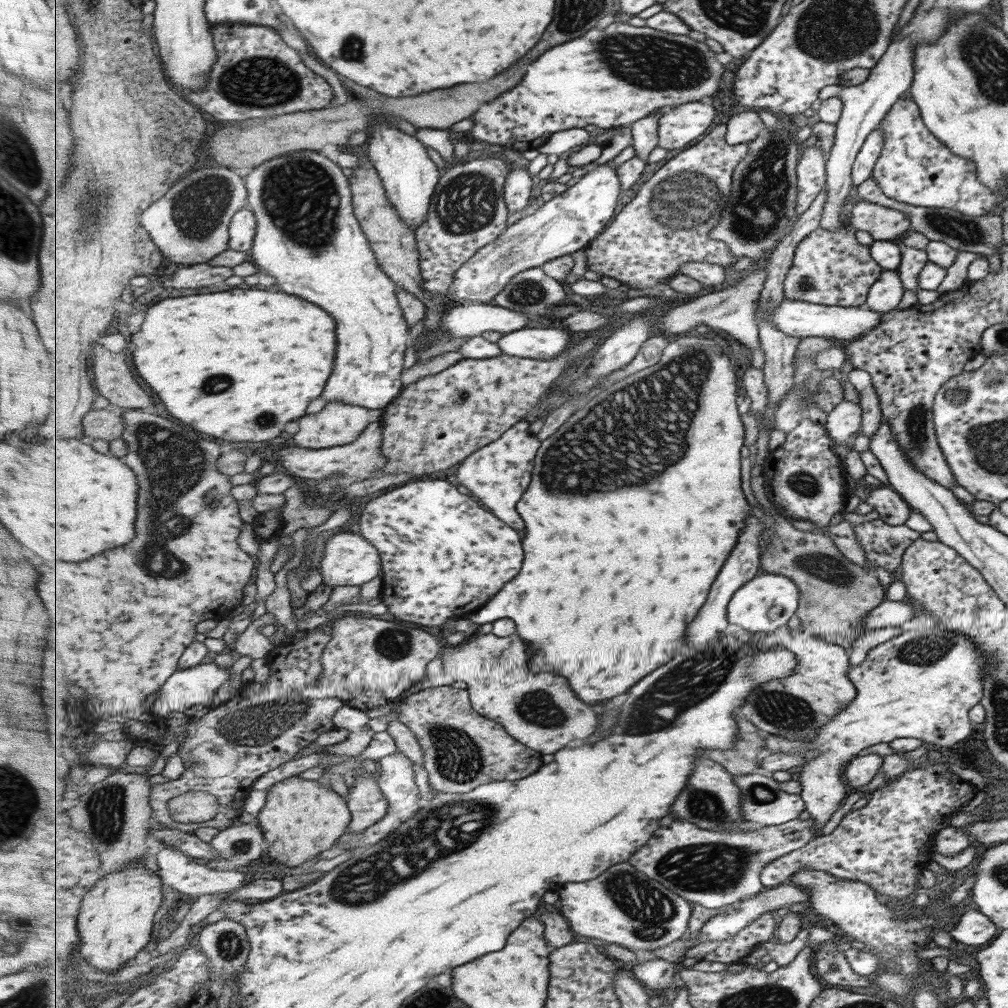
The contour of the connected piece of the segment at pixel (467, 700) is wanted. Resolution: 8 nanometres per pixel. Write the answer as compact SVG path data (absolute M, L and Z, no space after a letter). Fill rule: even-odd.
M445 687L427 689L413 693L407 697L398 710L398 720L406 724L416 735L425 751L424 768L429 773L431 787L441 793L468 793L486 783L496 781L517 781L535 774L543 764L519 764L529 762L531 758L537 760L537 751L530 750L525 743L519 742L500 723L483 714L479 714L472 707L471 695L467 690Z

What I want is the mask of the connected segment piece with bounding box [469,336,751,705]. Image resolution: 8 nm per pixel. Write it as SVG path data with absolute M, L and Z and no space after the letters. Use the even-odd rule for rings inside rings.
M701 336L673 337L664 348L659 364L646 367L625 377L625 380L621 379L621 382L619 380L616 382L615 386L597 392L599 398L593 396L589 401L582 403L563 426L557 429L549 439L542 441L536 456L537 466L533 472L533 482L529 485L527 494L524 494L525 498L522 498L517 505L517 510L525 518L525 524L529 526L527 538L525 538L525 570L521 570L521 576L509 582L509 586L505 586L505 590L501 590L499 596L493 597L481 610L477 610L469 618L471 622L478 625L487 624L487 622L494 623L502 618L513 619L518 626L521 638L527 638L525 642L529 642L537 654L532 658L532 671L534 673L555 672L556 675L569 678L579 698L593 705L627 692L639 680L643 680L649 672L673 660L675 652L685 646L683 634L687 632L687 626L699 614L701 606L707 602L711 586L717 574L721 572L721 568L725 566L725 560L732 555L740 542L740 536L748 527L746 518L751 514L751 504L745 498L745 492L741 488L741 452L745 446L745 426L743 426L743 420L739 416L739 406L737 406L737 376L735 376L731 358L725 354L725 345L722 342ZM627 428L633 428L633 436L625 436ZM603 442L607 442L607 450L599 450Z

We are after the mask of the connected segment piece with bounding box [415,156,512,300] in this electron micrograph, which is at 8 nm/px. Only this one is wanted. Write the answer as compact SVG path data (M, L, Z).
M485 156L473 162L446 166L442 171L428 221L415 232L424 288L429 293L445 300L456 272L507 230L510 212L505 198L505 183L511 169L511 163L501 156Z

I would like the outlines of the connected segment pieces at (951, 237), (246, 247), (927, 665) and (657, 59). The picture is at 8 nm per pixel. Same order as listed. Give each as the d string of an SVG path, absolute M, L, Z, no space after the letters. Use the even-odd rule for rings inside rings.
M871 176L861 182L861 184L856 185L855 192L863 201L873 202L903 212L910 219L911 230L919 232L919 234L922 234L930 241L945 243L955 252L972 252L988 257L990 254L993 254L996 246L1004 244L1002 242L1002 222L1000 216L967 216L950 208L927 208L925 206L911 206L910 204L897 202L892 198L887 198Z
M247 206L234 214L230 224L229 249L243 252L248 262L253 262L250 250L256 235L257 219L252 209Z
M904 628L896 637L890 638L867 652L861 664L852 666L849 664L849 679L856 687L856 696L848 702L828 724L816 730L816 736L810 741L794 741L776 734L763 734L768 749L773 752L815 751L819 752L817 758L805 762L800 768L799 781L803 785L802 798L806 802L806 810L813 818L813 826L818 829L829 820L833 810L841 804L845 798L845 786L841 784L841 772L847 762L851 762L853 756L857 756L859 750L879 744L879 742L891 742L896 738L916 738L930 748L951 747L963 738L967 738L971 732L971 723L968 712L982 697L982 676L986 673L988 662L986 654L982 654L971 638L964 634L955 634L951 631L937 632L937 634L917 634L907 632Z
M611 22L606 28L595 27L583 36L545 52L529 66L529 74L521 80L517 90L509 90L501 94L497 102L481 106L481 110L471 119L471 131L475 139L490 144L500 144L517 151L539 149L552 134L560 130L585 128L589 124L597 128L616 129L631 126L636 120L661 109L710 100L713 94L719 92L723 74L725 68L721 62L717 62L717 54L701 41L648 26Z

